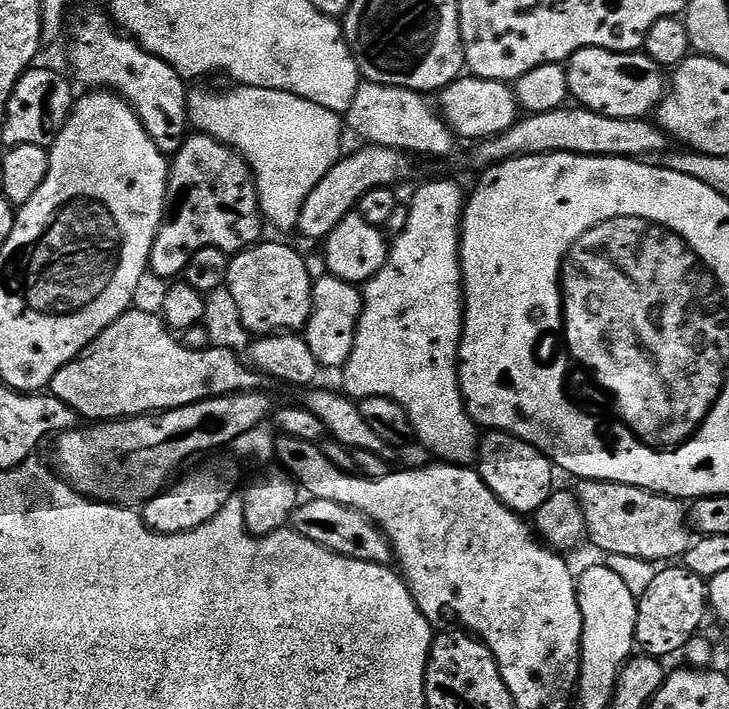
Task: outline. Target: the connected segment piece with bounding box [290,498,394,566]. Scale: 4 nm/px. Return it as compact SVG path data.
M312 498L301 503L296 513L292 515L290 524L295 531L302 533L303 536L309 536L311 540L322 546L326 546L326 550L330 550L334 554L342 554L346 558L354 558L371 564L388 566L393 563L394 553L391 541L369 516L362 515L350 506Z

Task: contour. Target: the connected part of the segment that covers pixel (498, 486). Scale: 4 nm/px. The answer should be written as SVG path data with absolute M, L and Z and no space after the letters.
M489 431L480 441L478 471L490 490L511 510L521 514L534 514L554 491L552 472L554 465L544 453L532 444L508 432Z

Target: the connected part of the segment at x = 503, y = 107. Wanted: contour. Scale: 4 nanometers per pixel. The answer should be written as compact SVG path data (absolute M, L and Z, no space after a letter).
M471 74L442 89L438 96L438 111L459 139L461 136L464 140L476 140L475 142L492 140L502 135L522 116L522 109L511 83L478 78Z

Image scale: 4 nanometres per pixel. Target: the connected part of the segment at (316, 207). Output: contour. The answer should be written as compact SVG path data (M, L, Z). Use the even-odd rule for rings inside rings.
M360 146L353 156L345 155L336 165L328 171L326 178L322 178L322 182L318 182L318 186L314 186L314 190L310 194L310 198L304 203L304 215L300 218L298 232L301 232L308 240L317 240L323 242L328 239L328 235L340 225L347 216L353 215L354 209L359 205L362 197L370 190L375 188L391 188L399 185L399 180L404 180L411 174L412 168L409 157L403 152L395 152L389 148L378 148L375 146Z

